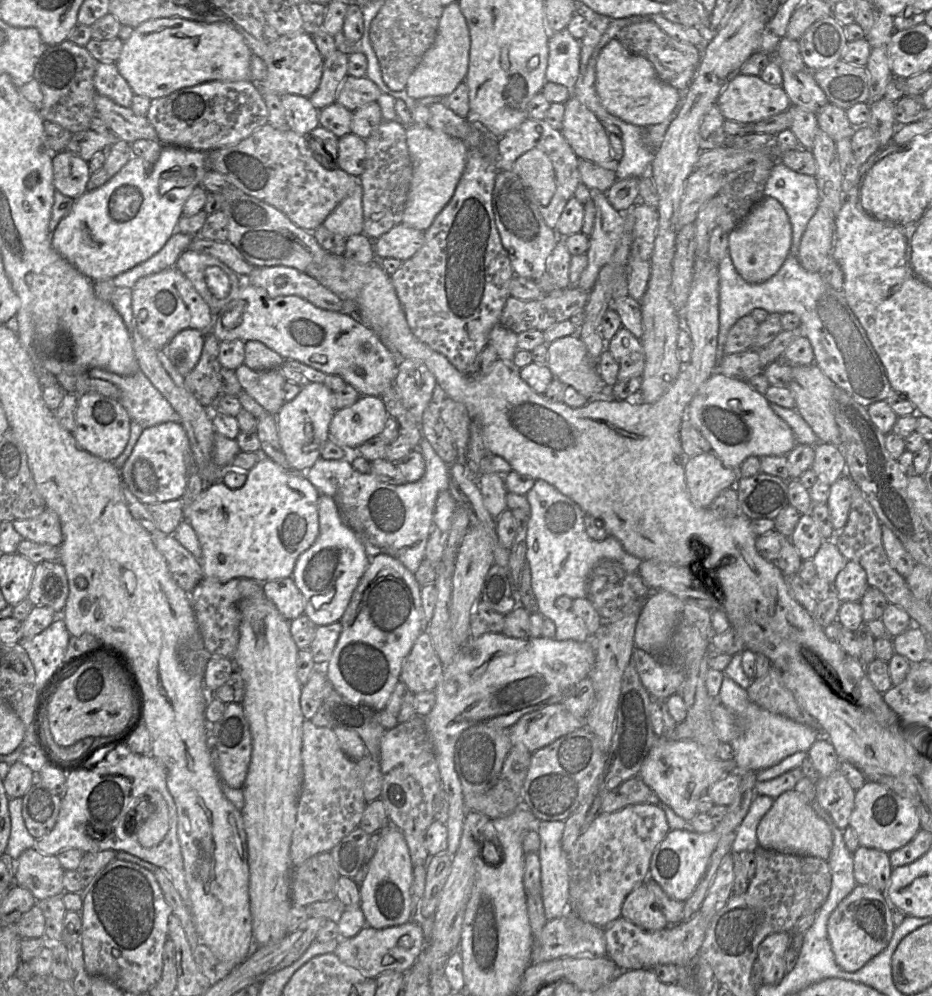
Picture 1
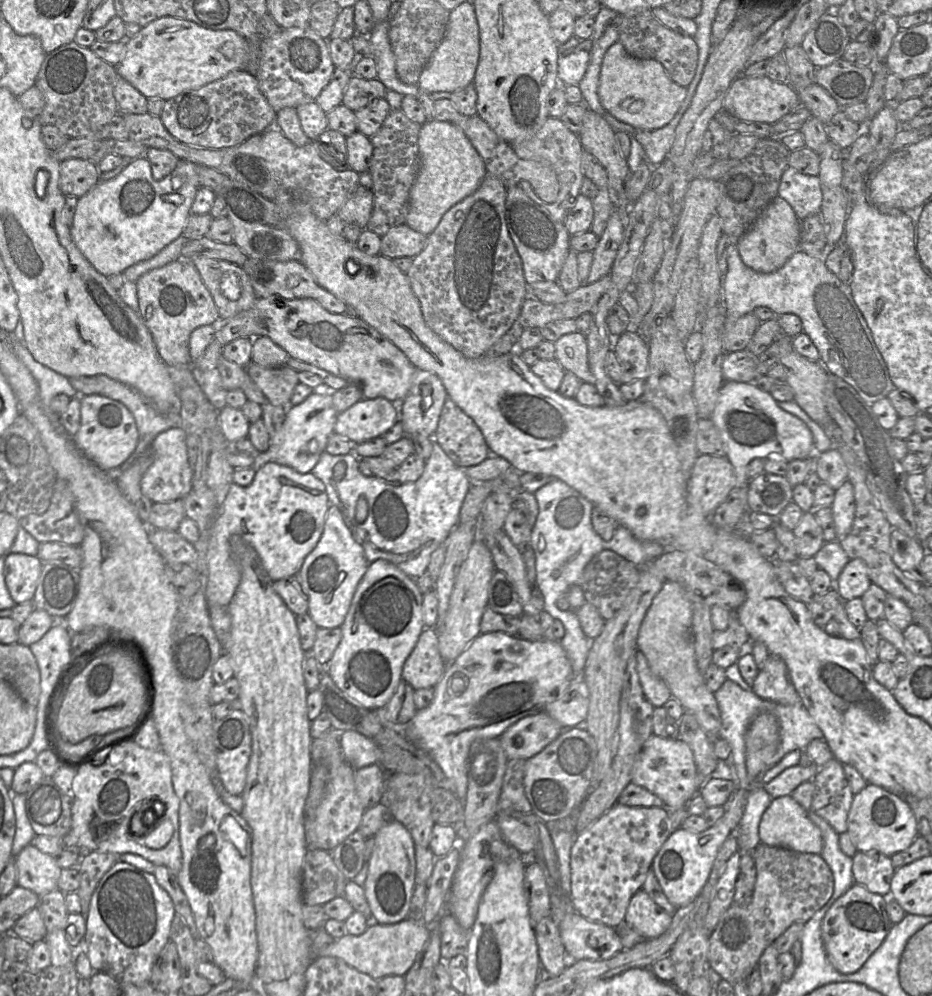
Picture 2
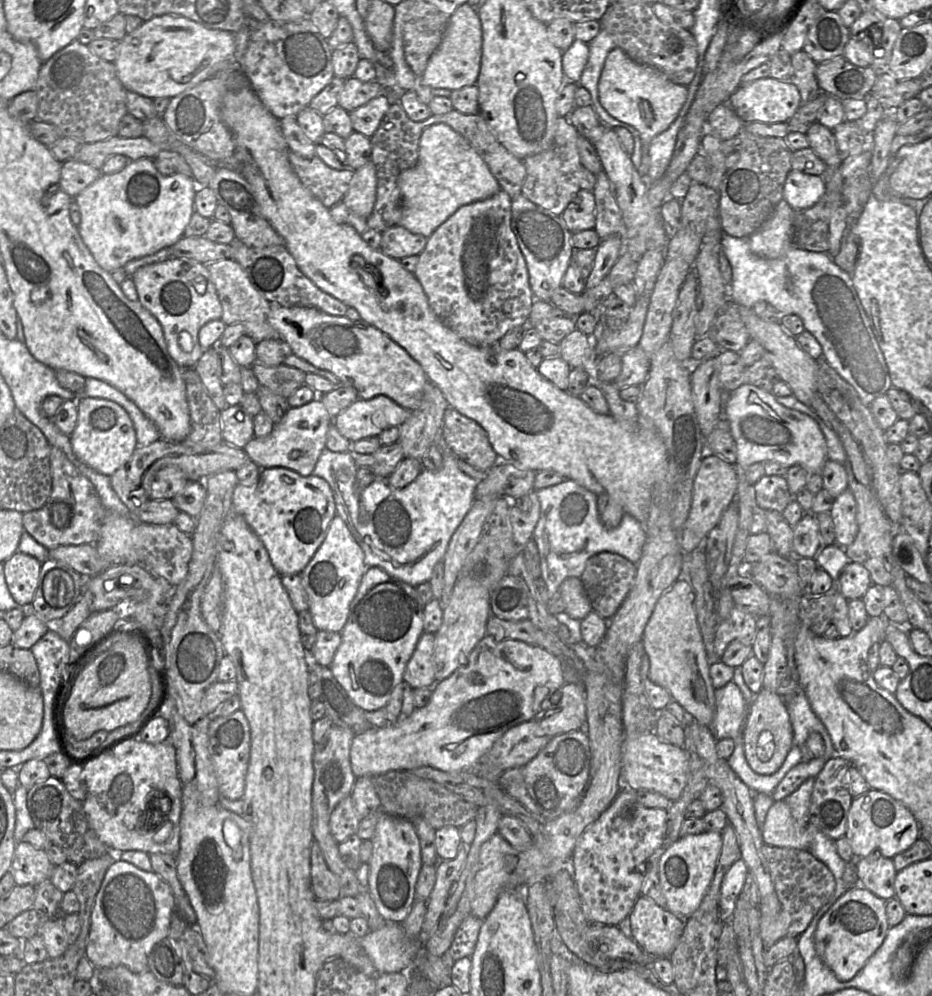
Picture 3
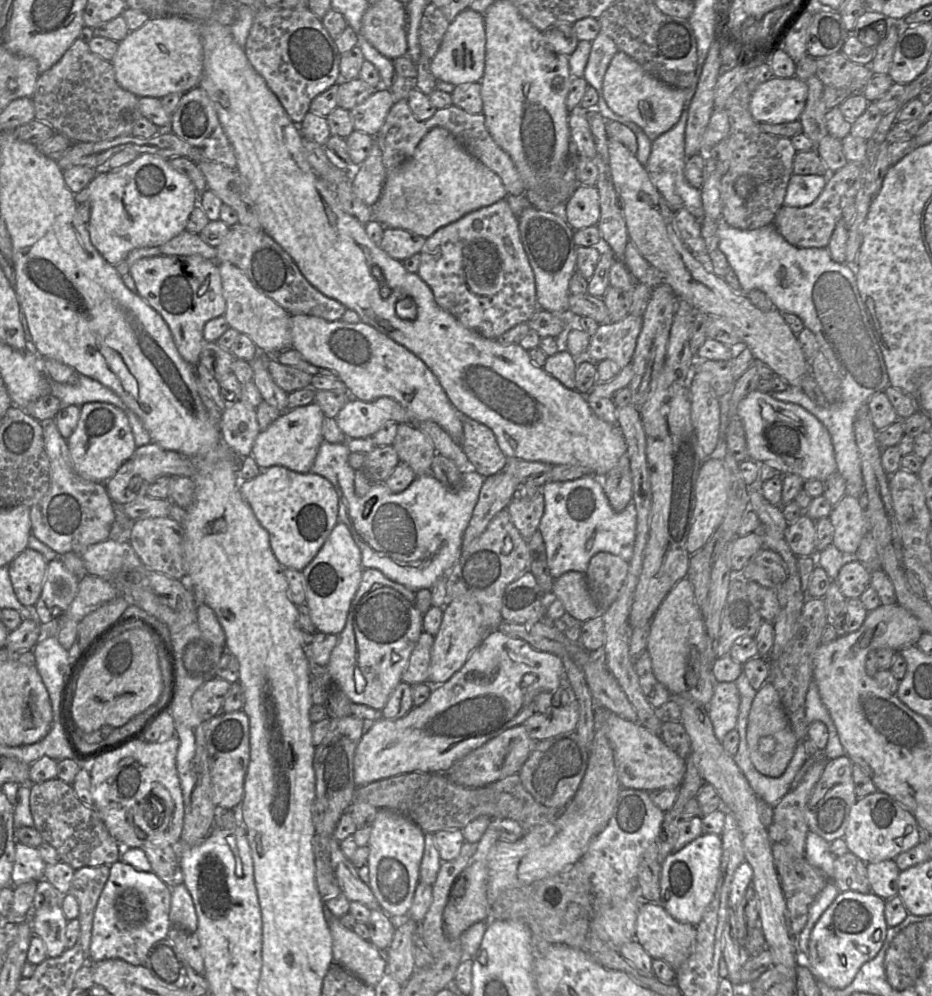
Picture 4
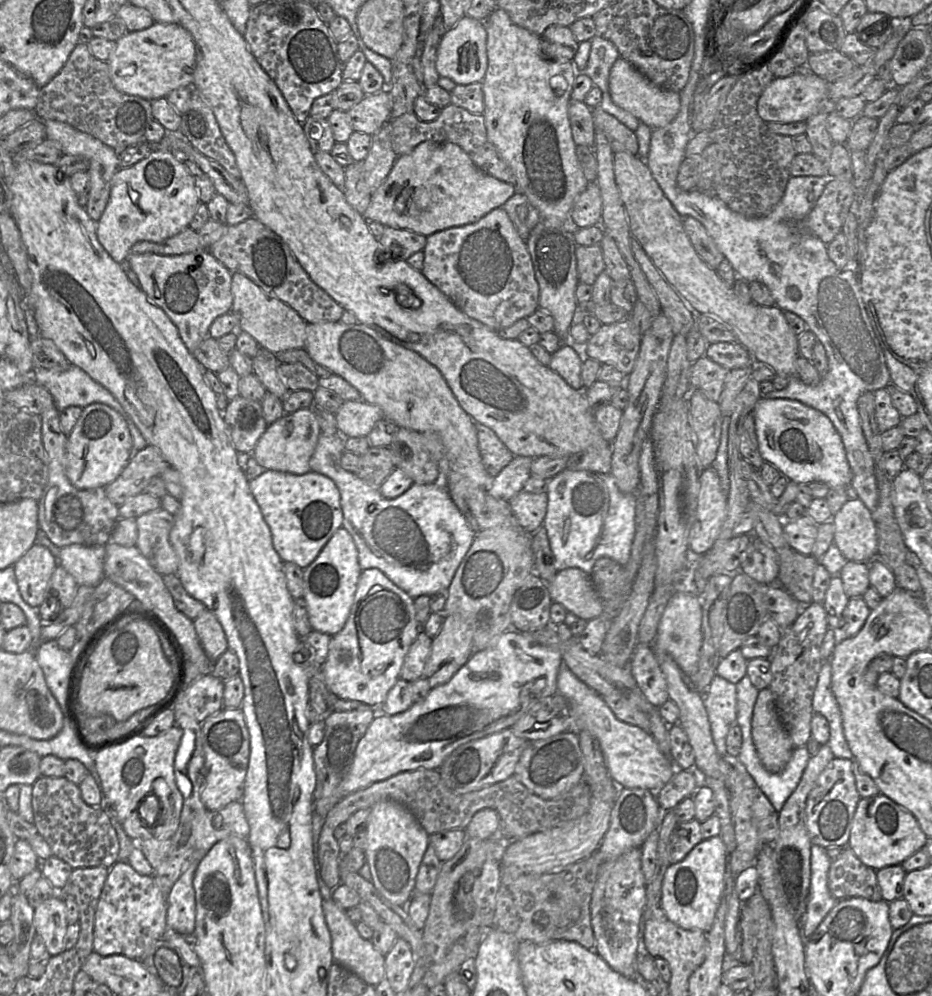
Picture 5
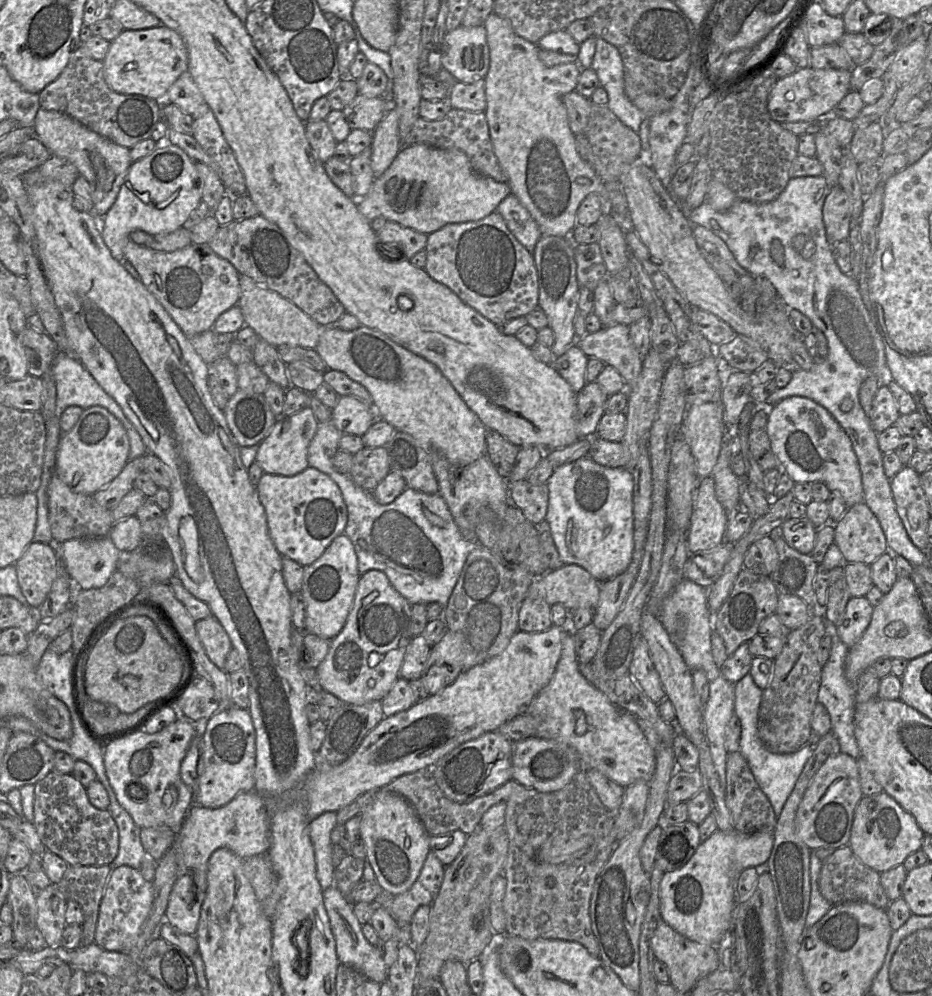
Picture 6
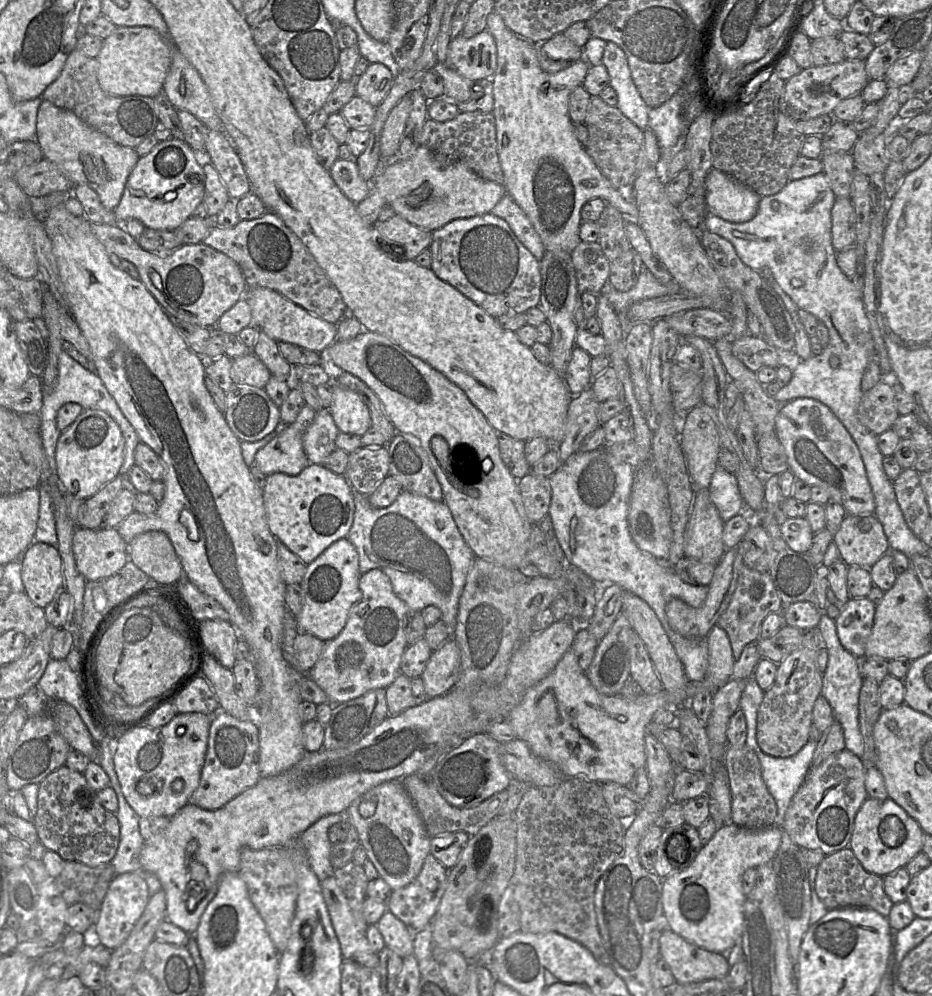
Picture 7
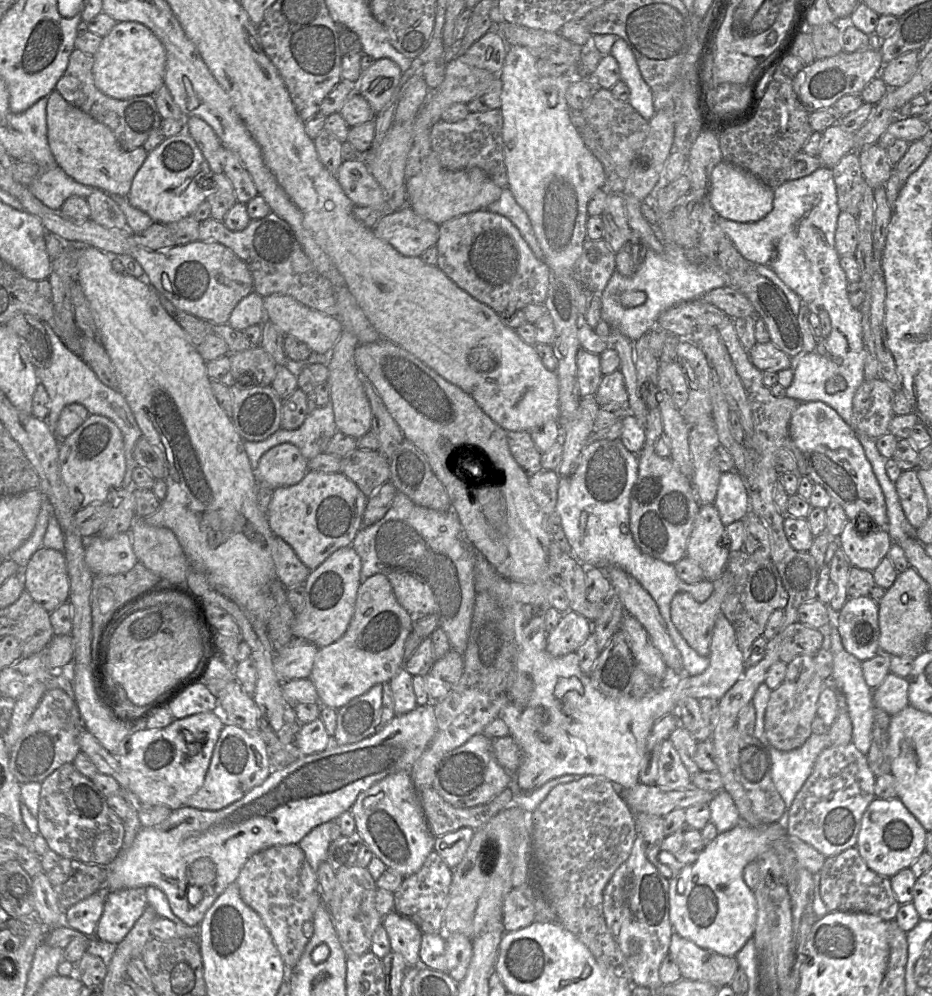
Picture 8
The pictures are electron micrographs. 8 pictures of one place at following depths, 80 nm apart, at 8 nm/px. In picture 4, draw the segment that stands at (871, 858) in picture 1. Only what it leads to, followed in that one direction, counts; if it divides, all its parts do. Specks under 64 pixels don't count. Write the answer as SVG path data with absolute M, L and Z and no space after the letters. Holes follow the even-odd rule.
M894 860L866 864L871 893L883 900L898 895L898 877L900 870Z

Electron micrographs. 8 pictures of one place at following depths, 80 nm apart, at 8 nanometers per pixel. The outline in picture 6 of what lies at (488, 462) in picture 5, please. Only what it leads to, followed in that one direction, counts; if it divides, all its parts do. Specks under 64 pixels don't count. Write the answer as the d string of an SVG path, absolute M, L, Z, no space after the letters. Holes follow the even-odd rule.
M494 430L487 431L486 445L493 466L502 477L507 479L521 448L512 444Z

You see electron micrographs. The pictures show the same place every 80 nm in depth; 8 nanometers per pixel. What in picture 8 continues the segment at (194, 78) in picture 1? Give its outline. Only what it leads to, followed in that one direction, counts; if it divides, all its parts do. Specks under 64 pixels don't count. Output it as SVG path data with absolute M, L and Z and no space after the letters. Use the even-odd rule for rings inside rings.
M117 22L102 38L93 60L95 86L110 98L127 100L153 95L164 84L165 48L151 30L138 22Z

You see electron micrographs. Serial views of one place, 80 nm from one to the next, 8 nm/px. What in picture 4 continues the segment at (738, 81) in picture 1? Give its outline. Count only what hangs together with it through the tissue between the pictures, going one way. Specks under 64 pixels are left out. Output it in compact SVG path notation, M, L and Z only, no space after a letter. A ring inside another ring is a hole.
M793 76L771 79L753 91L749 109L758 123L781 124L799 120L808 95L807 85Z

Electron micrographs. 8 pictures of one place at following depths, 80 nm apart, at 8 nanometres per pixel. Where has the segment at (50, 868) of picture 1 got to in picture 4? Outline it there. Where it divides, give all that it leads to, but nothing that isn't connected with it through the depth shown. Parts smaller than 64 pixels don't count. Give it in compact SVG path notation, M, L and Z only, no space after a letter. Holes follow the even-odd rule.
M16 842L11 884L18 886L29 881L40 881L46 865L37 848Z

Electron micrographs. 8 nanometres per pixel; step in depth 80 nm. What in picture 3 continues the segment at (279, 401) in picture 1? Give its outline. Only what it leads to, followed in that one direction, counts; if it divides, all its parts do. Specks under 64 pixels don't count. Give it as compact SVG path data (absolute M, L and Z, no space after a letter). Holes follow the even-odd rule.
M256 360L251 368L260 385L286 399L305 382L305 372L284 364L270 367Z

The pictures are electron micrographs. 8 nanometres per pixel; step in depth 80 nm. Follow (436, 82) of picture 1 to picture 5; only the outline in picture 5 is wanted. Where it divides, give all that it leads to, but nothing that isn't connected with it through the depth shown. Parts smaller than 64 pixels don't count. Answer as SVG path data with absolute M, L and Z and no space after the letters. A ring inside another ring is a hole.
M463 16L454 27L445 30L441 36L436 58L439 76L447 77L460 85L482 82L488 64L486 42L485 22Z

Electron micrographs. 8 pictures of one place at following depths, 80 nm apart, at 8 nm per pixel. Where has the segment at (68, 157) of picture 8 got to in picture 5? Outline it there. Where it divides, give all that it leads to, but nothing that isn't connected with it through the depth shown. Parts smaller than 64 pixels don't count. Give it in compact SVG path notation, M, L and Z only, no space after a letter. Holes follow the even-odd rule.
M53 120L44 121L44 124L46 139L57 142L60 145L63 154L79 155L88 159L90 163L87 171L89 175L89 191L88 202L84 209L89 217L97 222L101 218L109 202L112 178L120 169L119 154L100 140L73 128L69 124Z

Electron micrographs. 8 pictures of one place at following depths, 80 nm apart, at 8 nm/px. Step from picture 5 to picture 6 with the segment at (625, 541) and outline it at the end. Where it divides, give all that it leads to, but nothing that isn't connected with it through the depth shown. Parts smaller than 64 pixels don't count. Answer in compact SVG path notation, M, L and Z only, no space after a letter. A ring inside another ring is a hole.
M584 456L555 468L546 482L549 490L545 521L550 525L555 546L563 564L583 567L598 582L611 580L629 566L634 549L633 475L624 467L609 468Z

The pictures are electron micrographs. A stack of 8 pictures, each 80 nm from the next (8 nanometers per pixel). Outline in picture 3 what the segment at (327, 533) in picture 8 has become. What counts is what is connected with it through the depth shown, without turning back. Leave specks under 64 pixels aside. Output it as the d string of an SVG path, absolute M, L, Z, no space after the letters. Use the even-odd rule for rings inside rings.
M271 467L260 471L258 479L252 485L244 486L240 483L237 484L237 486L233 491L232 496L232 512L241 515L245 519L249 527L262 541L264 547L266 548L269 554L270 560L274 568L280 575L285 575L285 574L300 574L302 570L306 567L308 562L311 560L311 558L313 557L313 555L315 554L315 552L325 539L329 525L336 515L336 508L331 487L328 484L328 482L323 478L314 475L302 476L299 473L285 467Z

